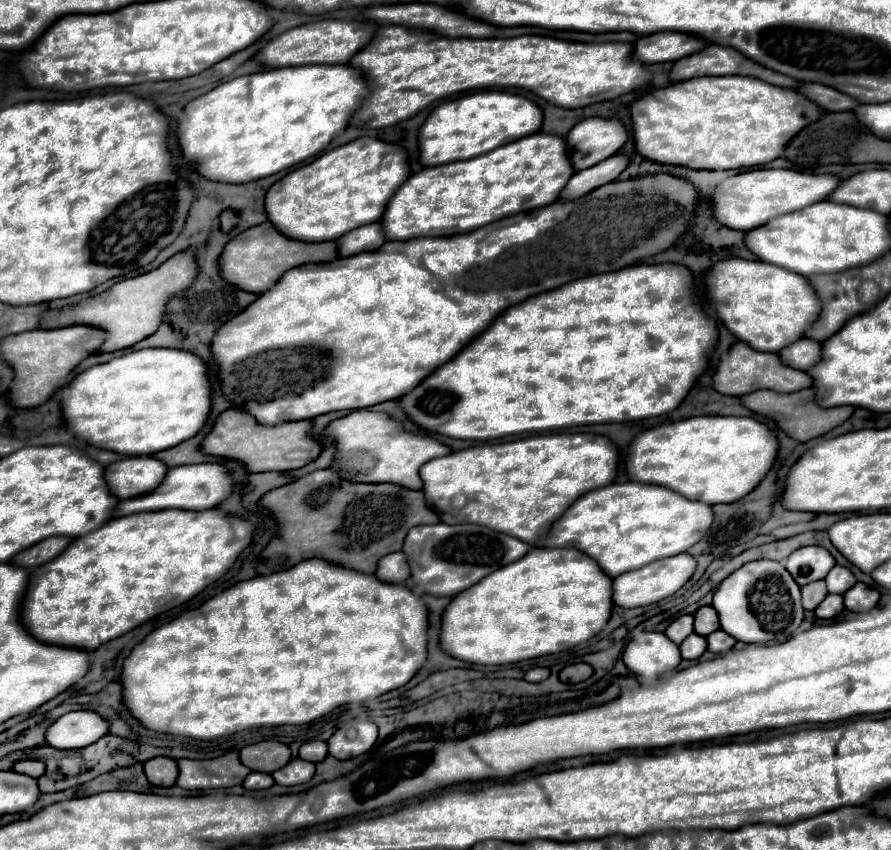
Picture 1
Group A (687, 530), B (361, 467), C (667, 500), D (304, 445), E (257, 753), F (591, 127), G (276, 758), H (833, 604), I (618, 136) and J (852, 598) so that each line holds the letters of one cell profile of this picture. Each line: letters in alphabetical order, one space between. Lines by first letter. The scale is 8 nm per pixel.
A C
B
D
E G
F I
H
J

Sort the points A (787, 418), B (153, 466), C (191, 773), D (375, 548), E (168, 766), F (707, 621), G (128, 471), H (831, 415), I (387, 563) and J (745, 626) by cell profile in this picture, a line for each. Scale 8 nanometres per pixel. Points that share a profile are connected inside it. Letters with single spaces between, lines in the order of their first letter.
A H
B G
C
D
E
F
I
J

